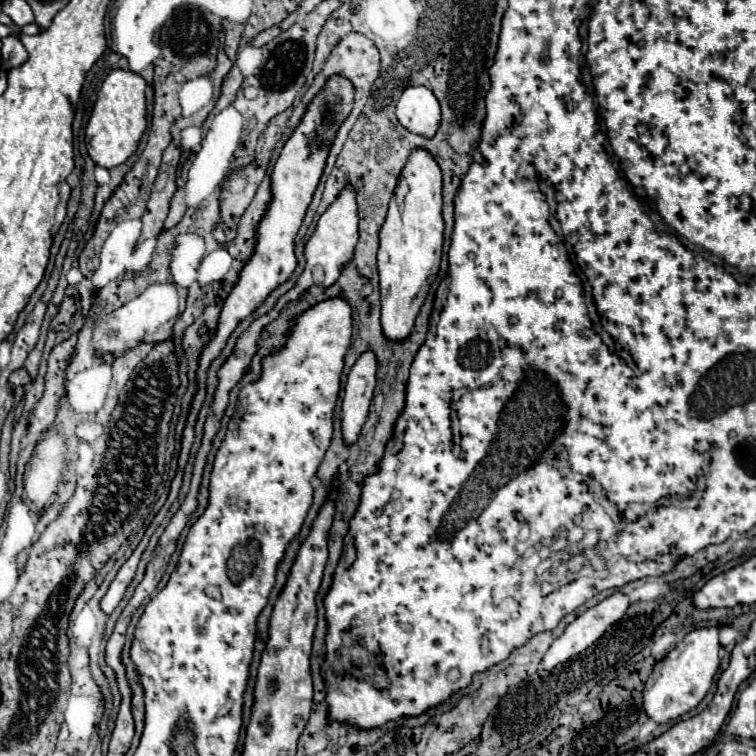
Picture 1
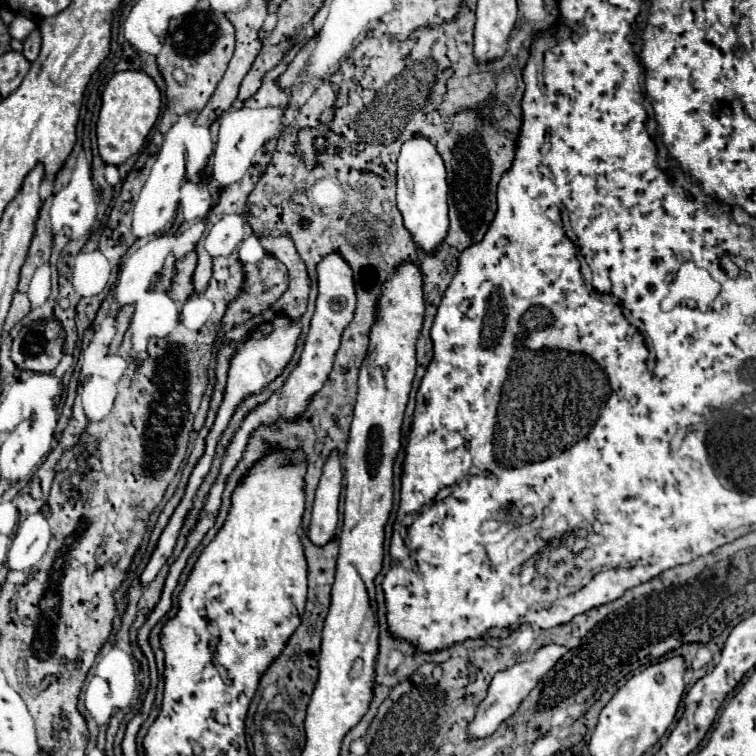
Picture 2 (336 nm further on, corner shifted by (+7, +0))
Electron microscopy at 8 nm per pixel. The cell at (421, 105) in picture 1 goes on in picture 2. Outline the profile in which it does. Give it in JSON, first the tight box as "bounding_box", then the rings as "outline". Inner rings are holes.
{"bounding_box":[398,136,448,252],"outline":[[[412,136],[402,144],[398,156],[398,208],[404,216],[404,224],[412,234],[414,242],[422,246],[424,252],[432,252],[448,230],[448,182],[444,162],[434,146],[434,142],[426,136]]]}

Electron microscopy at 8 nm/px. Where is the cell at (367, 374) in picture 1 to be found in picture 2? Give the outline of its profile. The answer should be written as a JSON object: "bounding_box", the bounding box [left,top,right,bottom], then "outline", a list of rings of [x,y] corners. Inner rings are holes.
{"bounding_box":[310,450,344,546],"outline":[[[332,450],[322,468],[322,478],[312,506],[310,540],[318,546],[330,542],[334,536],[338,524],[338,500],[340,500],[342,484],[344,484],[342,456],[338,450]]]}

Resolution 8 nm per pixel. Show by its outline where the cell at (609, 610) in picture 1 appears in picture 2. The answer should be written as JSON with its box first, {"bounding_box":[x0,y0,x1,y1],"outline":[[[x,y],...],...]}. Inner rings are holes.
{"bounding_box":[468,644,570,738],"outline":[[[548,644],[548,646],[542,646],[540,650],[536,650],[528,660],[518,662],[518,664],[514,664],[512,668],[498,672],[498,674],[494,676],[494,680],[490,682],[488,696],[486,696],[484,702],[478,706],[478,712],[476,712],[476,718],[474,718],[472,726],[468,726],[470,734],[476,736],[476,738],[490,736],[490,734],[500,726],[500,722],[504,722],[506,718],[510,718],[510,716],[516,712],[516,708],[518,708],[520,702],[528,696],[528,692],[540,682],[540,678],[542,678],[568,650],[570,650],[568,646]]]}

